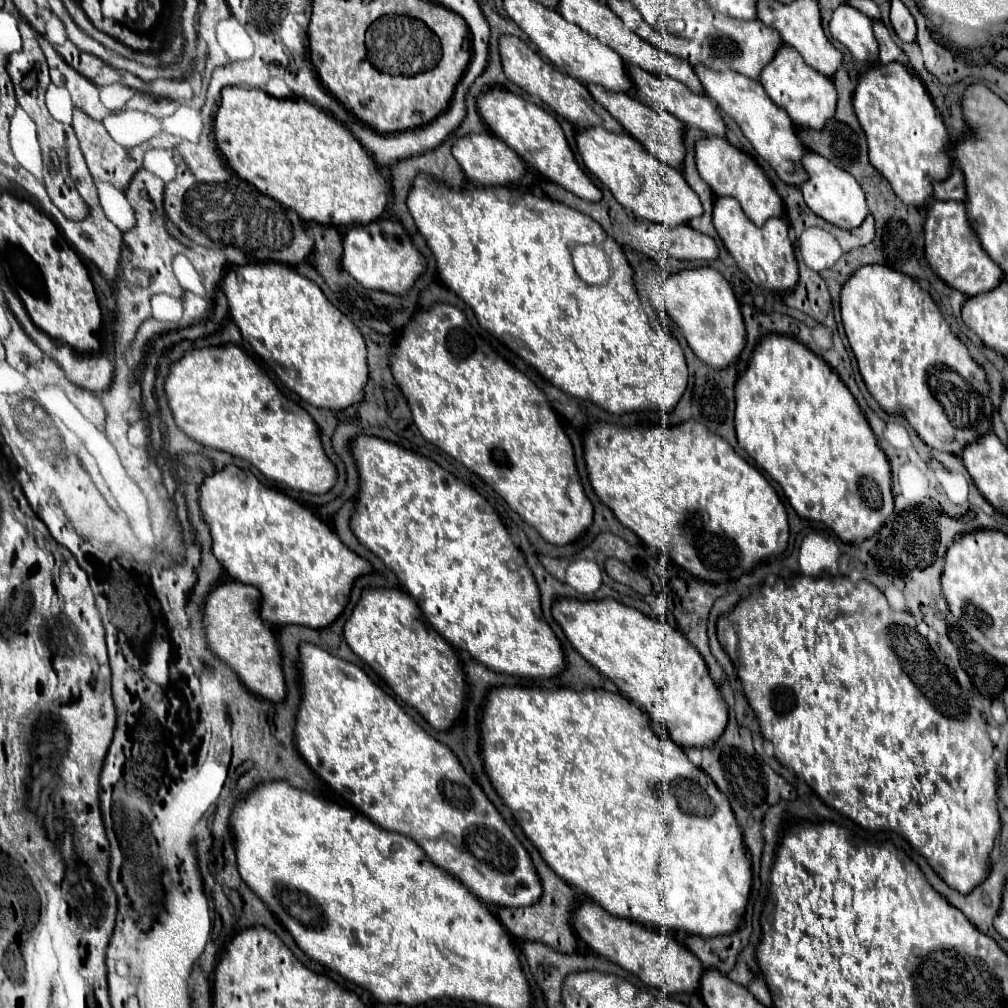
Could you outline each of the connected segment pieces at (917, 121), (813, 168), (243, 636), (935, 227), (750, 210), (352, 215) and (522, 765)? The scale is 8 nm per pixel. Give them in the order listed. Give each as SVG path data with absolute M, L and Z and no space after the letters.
M901 62L873 64L861 78L853 94L853 108L867 136L871 164L889 180L903 202L925 206L931 198L931 180L943 180L951 168L947 156L949 136L925 86Z
M807 152L803 156L801 164L803 164L809 178L799 188L801 188L803 200L809 206L809 210L815 212L819 218L823 218L823 220L827 220L839 228L845 228L845 230L857 228L867 216L865 194L863 194L861 186L857 184L857 180L849 172L845 172L843 168L837 168L825 156L819 156L815 152Z
M225 582L215 586L203 602L203 630L207 648L227 664L243 682L243 686L269 700L281 702L285 698L285 680L281 672L281 656L275 634L259 618L259 590L241 582Z
M935 200L927 210L923 232L925 232L925 258L929 266L939 278L943 278L949 286L953 286L961 294L975 296L995 288L1001 282L1003 272L999 266L993 264L993 260L983 252L977 238L973 236L963 202Z
M705 136L695 142L695 164L701 178L711 186L717 196L733 196L741 202L745 214L755 222L763 224L769 218L779 218L783 214L783 202L779 194L763 174L763 170L755 164L755 160L729 144L725 138L719 136Z
M239 86L221 92L221 106L213 120L215 144L229 170L259 192L295 210L303 220L325 226L369 224L379 218L387 204L385 182L363 146L335 118L305 100L277 100L261 90L245 90Z
M501 686L489 690L485 698L485 710L479 724L479 744L481 744L481 760L485 772L497 790L499 798L513 812L513 818L531 840L531 844L541 852L543 860L551 870L557 872L569 886L583 890L595 902L599 902L611 916L633 920L639 924L665 926L673 930L685 930L689 934L699 936L719 936L731 934L749 900L751 890L751 862L747 860L747 852L743 848L743 836L737 826L737 820L727 804L727 798L715 788L713 780L693 766L685 752L671 738L661 738L653 732L647 714L631 704L625 696L615 692L605 692L601 688L585 688L581 694L569 688L557 690L539 690L527 686Z

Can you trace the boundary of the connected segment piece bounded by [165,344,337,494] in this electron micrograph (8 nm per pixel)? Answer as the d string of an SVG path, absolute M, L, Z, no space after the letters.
M227 344L223 348L201 348L183 354L181 360L169 366L169 376L165 380L165 396L177 426L195 442L243 458L251 462L265 478L281 482L293 490L325 494L333 488L337 472L323 452L313 418L301 406L287 400L279 392L275 382L265 376L255 364L255 360L249 358L239 346Z

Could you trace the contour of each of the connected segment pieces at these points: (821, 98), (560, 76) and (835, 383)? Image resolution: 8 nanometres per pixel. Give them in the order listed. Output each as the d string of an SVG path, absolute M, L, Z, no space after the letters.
M781 46L777 50L775 58L763 68L759 82L765 88L767 96L789 114L789 118L793 120L795 126L813 128L813 130L823 128L823 124L835 114L837 94L835 94L833 80L819 74L817 70L809 68L803 62L801 54L791 46Z
M503 34L503 36L499 38L499 54L501 54L503 72L505 72L505 76L507 76L513 84L517 84L519 88L523 88L527 94L537 96L539 100L543 100L551 110L555 110L559 116L563 116L565 120L569 120L569 122L575 124L577 128L603 126L603 128L607 128L607 130L611 130L611 132L623 132L623 126L621 126L603 106L599 106L599 104L591 98L591 94L587 92L587 88L585 88L579 80L575 80L575 78L571 78L571 76L567 76L567 74L555 70L551 64L547 64L539 54L535 54L535 52L533 52L523 40L519 40L517 36Z
M767 334L755 346L747 370L735 382L735 432L739 446L785 492L793 510L807 520L827 524L841 540L861 542L873 536L893 512L891 466L849 388L833 368L803 342Z

